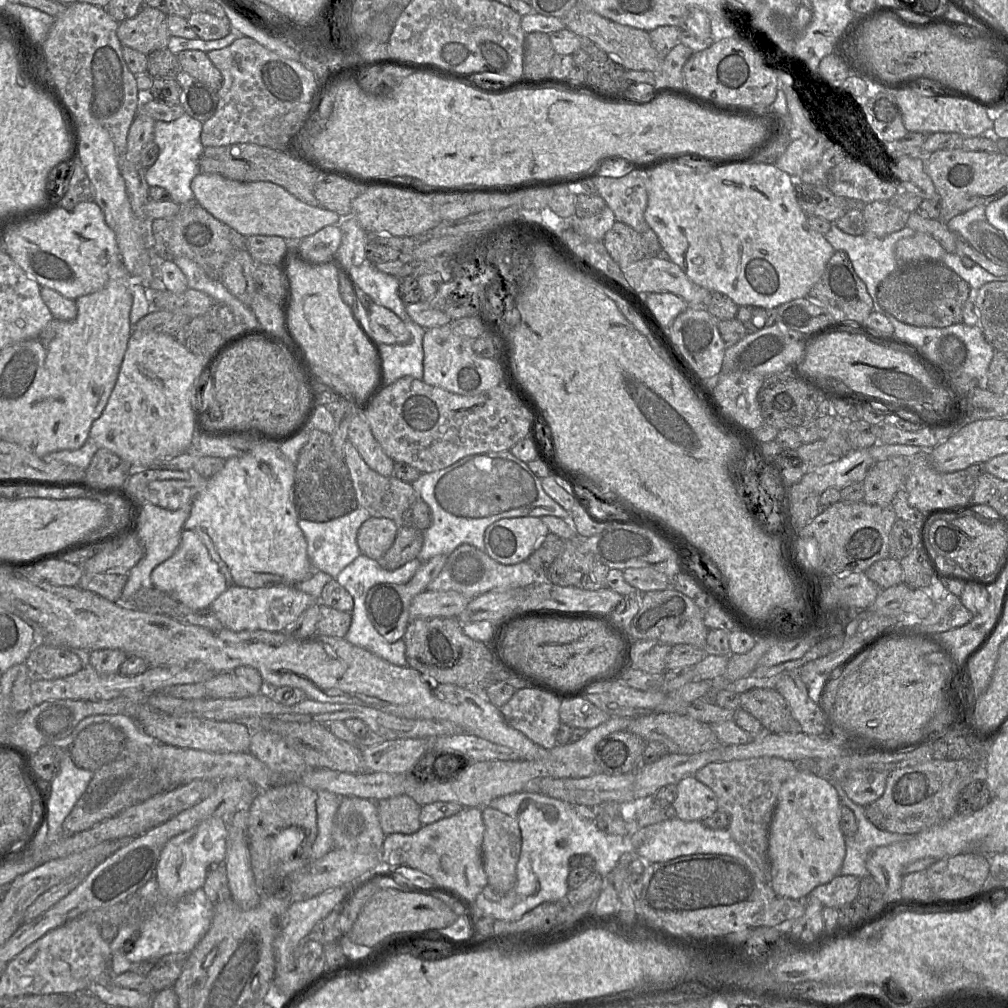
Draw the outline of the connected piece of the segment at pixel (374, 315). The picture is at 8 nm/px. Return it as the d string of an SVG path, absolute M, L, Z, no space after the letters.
M372 302L369 306L371 337L377 343L406 344L411 334L405 323L391 310Z

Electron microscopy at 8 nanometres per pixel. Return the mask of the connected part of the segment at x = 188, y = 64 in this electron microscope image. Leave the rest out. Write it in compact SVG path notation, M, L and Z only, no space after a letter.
M183 50L176 56L183 71L214 90L221 87L221 72L208 58L207 53L201 50Z

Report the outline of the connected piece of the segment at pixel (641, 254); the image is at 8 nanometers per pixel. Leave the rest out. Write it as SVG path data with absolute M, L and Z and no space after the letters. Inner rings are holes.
M615 221L603 238L603 244L619 266L651 256L647 242L640 233L630 226Z

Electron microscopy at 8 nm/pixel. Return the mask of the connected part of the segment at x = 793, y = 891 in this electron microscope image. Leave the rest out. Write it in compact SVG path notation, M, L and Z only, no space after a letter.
M805 770L781 787L769 828L768 882L778 897L803 900L818 886L840 874L846 854L846 841L840 827L841 803L836 789L825 779Z

